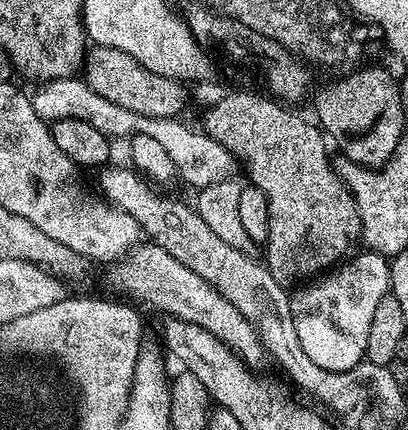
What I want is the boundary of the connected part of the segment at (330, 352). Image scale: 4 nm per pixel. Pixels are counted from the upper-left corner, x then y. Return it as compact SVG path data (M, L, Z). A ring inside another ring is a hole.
M361 251L327 274L300 286L290 301L296 334L307 357L324 370L349 370L364 360L373 314L379 301L390 292L389 283L388 258L381 253Z

